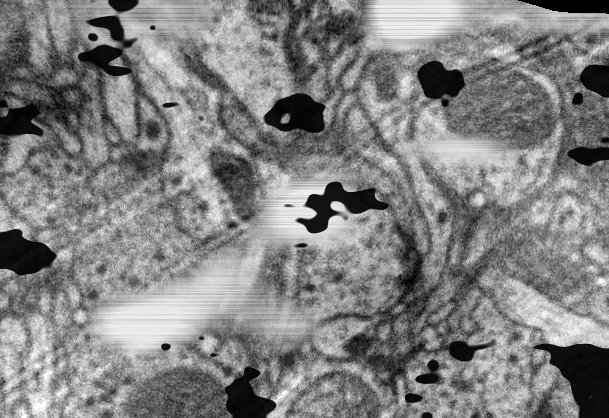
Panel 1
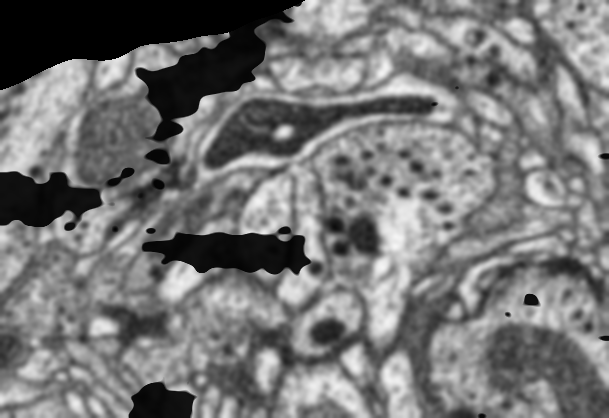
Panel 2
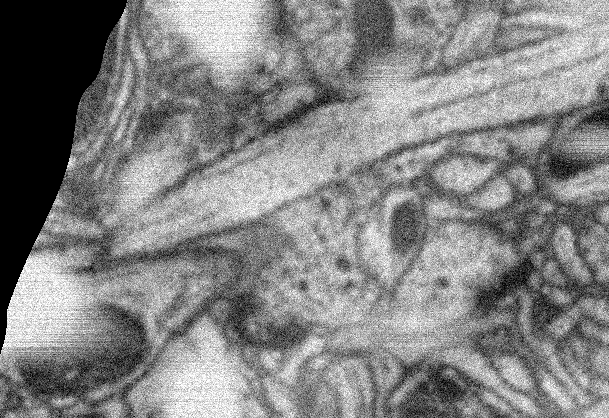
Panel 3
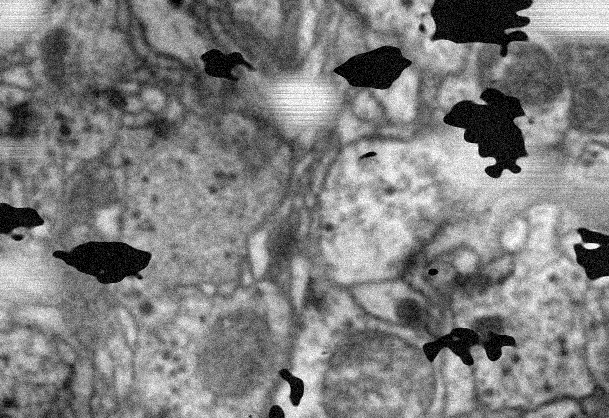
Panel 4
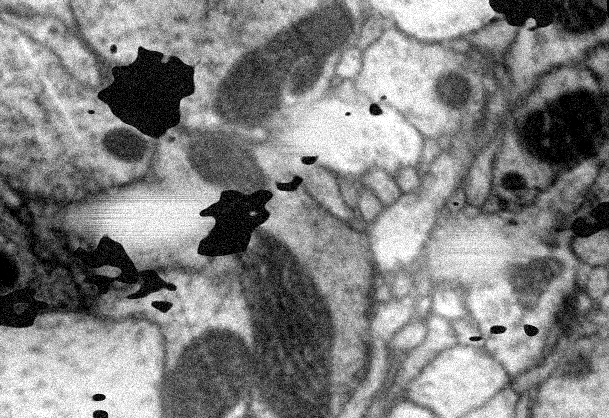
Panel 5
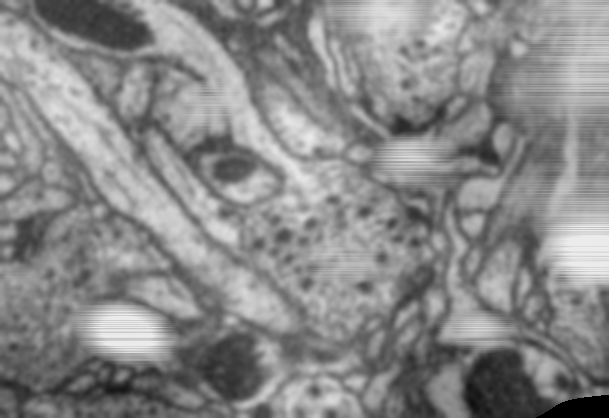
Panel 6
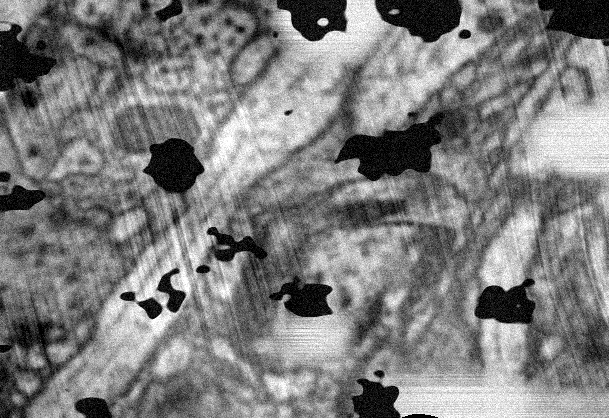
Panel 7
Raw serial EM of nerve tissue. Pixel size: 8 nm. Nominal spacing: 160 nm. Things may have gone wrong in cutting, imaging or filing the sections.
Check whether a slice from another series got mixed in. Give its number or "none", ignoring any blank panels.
5

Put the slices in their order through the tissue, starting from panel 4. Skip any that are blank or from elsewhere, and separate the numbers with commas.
4, 1, 2, 6, 3, 7

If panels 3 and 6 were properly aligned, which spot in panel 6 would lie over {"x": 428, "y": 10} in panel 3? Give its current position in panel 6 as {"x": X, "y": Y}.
{"x": 62, "y": 251}

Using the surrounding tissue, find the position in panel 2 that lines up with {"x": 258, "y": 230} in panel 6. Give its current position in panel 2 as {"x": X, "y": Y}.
{"x": 333, "y": 247}

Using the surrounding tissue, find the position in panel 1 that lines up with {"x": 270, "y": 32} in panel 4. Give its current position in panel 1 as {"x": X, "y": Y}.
{"x": 248, "y": 75}

